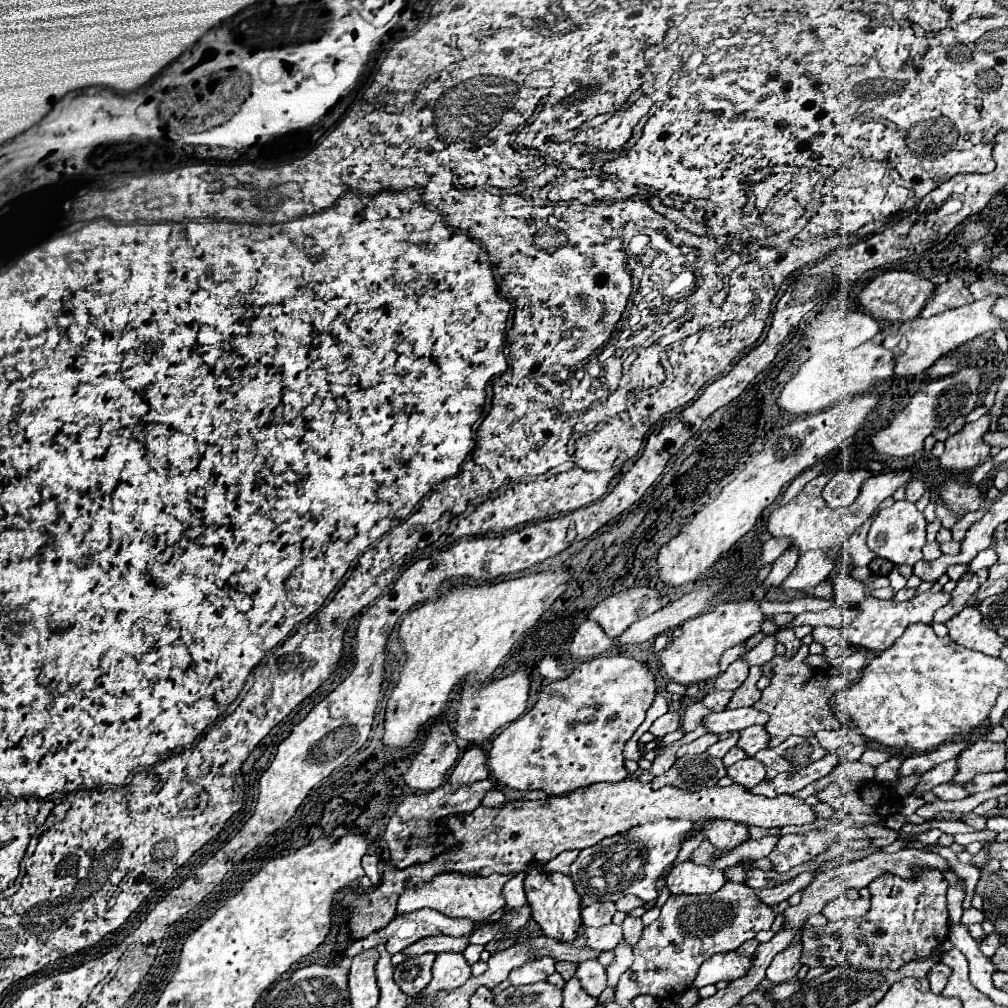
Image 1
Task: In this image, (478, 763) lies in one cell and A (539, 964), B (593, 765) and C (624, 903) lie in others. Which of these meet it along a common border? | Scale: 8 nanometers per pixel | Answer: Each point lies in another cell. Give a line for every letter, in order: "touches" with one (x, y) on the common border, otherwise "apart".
A: apart
B: touches (486, 766)
C: apart

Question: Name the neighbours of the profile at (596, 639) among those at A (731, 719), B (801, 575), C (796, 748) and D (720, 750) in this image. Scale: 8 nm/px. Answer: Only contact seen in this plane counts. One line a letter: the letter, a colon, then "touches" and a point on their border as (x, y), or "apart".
A: apart
B: apart
C: apart
D: apart

